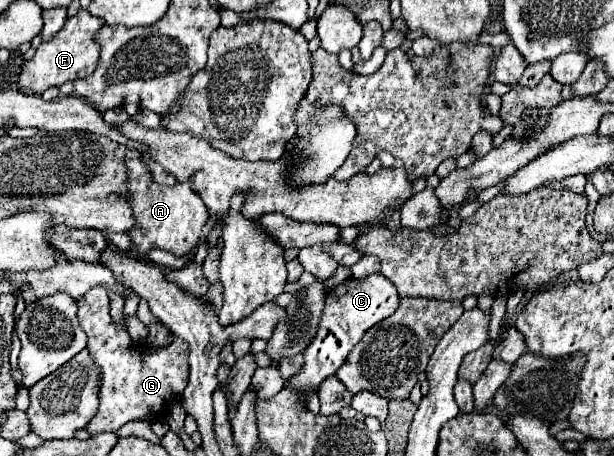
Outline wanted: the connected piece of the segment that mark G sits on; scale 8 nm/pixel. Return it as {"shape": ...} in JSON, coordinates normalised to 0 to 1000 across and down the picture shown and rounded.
{"shape":[[[166,625],[147,634],[124,664],[130,713],[143,735],[143,765],[153,779],[156,800],[166,809],[163,893],[140,932],[143,950],[156,954],[166,945],[192,945],[208,923],[244,919],[296,871],[296,857],[306,844],[306,752],[283,743],[280,757],[254,774],[241,774],[238,761],[215,752],[208,726],[186,713],[179,700],[176,638]]]}

